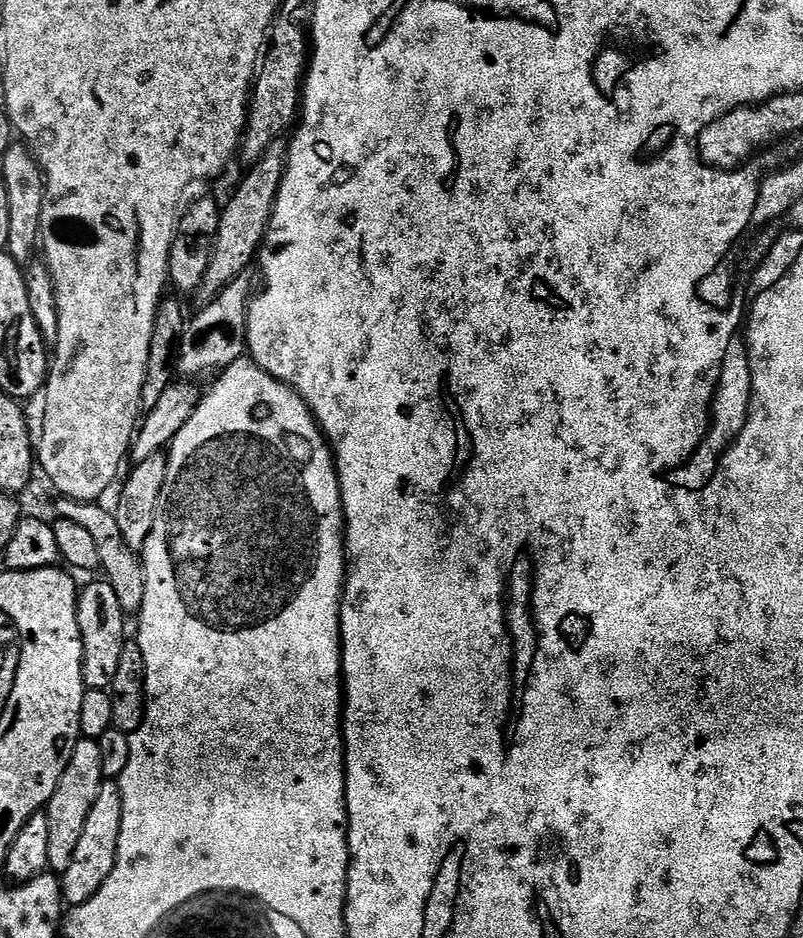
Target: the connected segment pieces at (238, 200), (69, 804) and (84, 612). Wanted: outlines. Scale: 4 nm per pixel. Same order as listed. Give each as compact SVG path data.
M281 138L273 142L262 154L258 163L247 169L248 173L240 180L240 185L232 192L228 201L223 201L218 222L218 234L214 238L214 246L210 254L210 266L206 266L206 278L200 283L199 303L205 305L217 296L234 278L245 275L248 267L253 267L264 243L264 236L270 226L270 218L274 214L274 206L278 198L278 190L282 186L282 178L288 161L288 140Z
M83 738L77 740L70 754L70 762L46 805L50 824L48 866L53 873L63 874L66 866L70 866L70 858L74 858L74 846L78 846L78 838L82 835L82 829L86 827L86 814L90 814L90 806L94 806L94 798L98 798L98 790L104 781L102 750L99 743Z
M99 579L79 589L76 597L76 621L84 651L82 678L85 689L108 690L112 687L114 673L118 671L118 662L122 659L122 646L126 639L126 613L118 603L118 594L114 594L114 586L110 586L107 579Z

